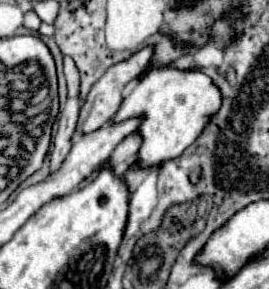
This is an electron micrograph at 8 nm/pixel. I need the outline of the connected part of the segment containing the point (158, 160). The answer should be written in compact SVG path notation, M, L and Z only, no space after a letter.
M152 67L138 81L136 89L122 101L118 113L112 117L114 123L128 119L142 119L138 133L142 145L136 155L136 165L140 169L158 167L174 157L180 157L186 147L190 147L202 133L208 117L220 107L218 89L212 85L210 77L198 71L182 71L176 67Z

